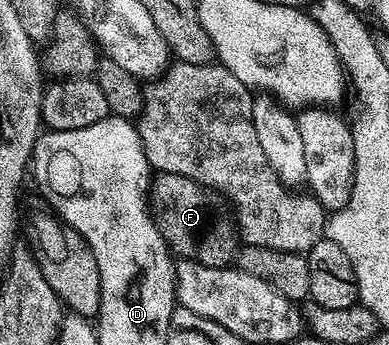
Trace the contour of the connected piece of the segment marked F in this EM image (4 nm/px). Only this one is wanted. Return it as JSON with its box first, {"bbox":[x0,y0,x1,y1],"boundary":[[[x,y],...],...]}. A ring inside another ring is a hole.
{"bbox":[150,172,238,269],"boundary":[[[157,172],[150,181],[150,209],[162,239],[177,258],[189,258],[218,269],[233,264],[238,248],[233,218],[225,202],[210,195],[203,185],[196,185],[182,175]]]}

